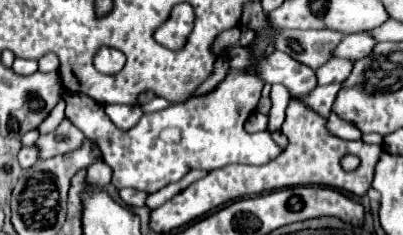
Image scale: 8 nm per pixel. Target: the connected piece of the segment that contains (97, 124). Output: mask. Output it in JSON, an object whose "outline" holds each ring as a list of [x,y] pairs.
{"outline":[[[228,71],[226,79],[208,95],[170,105],[156,113],[144,113],[130,131],[118,129],[104,113],[104,105],[82,93],[64,93],[65,116],[92,141],[98,143],[102,159],[112,167],[112,183],[118,189],[132,187],[154,193],[180,181],[190,169],[212,171],[228,163],[264,165],[278,157],[280,147],[268,131],[246,133],[244,123],[256,109],[264,83],[252,71]]]}

